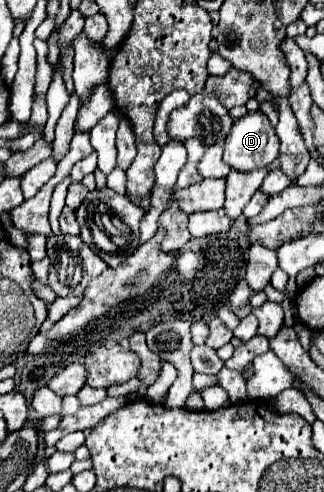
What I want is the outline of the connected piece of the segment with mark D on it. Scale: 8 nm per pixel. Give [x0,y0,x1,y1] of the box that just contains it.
[223,112,279,172]

